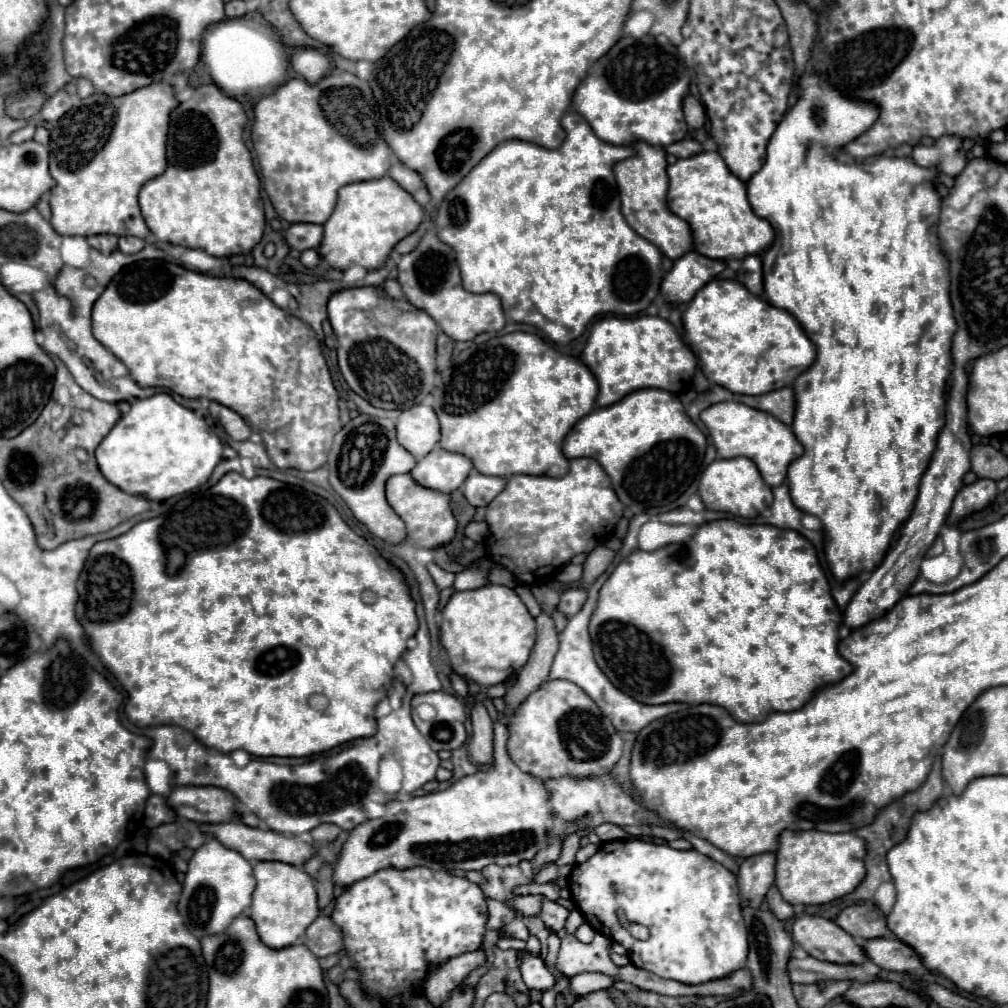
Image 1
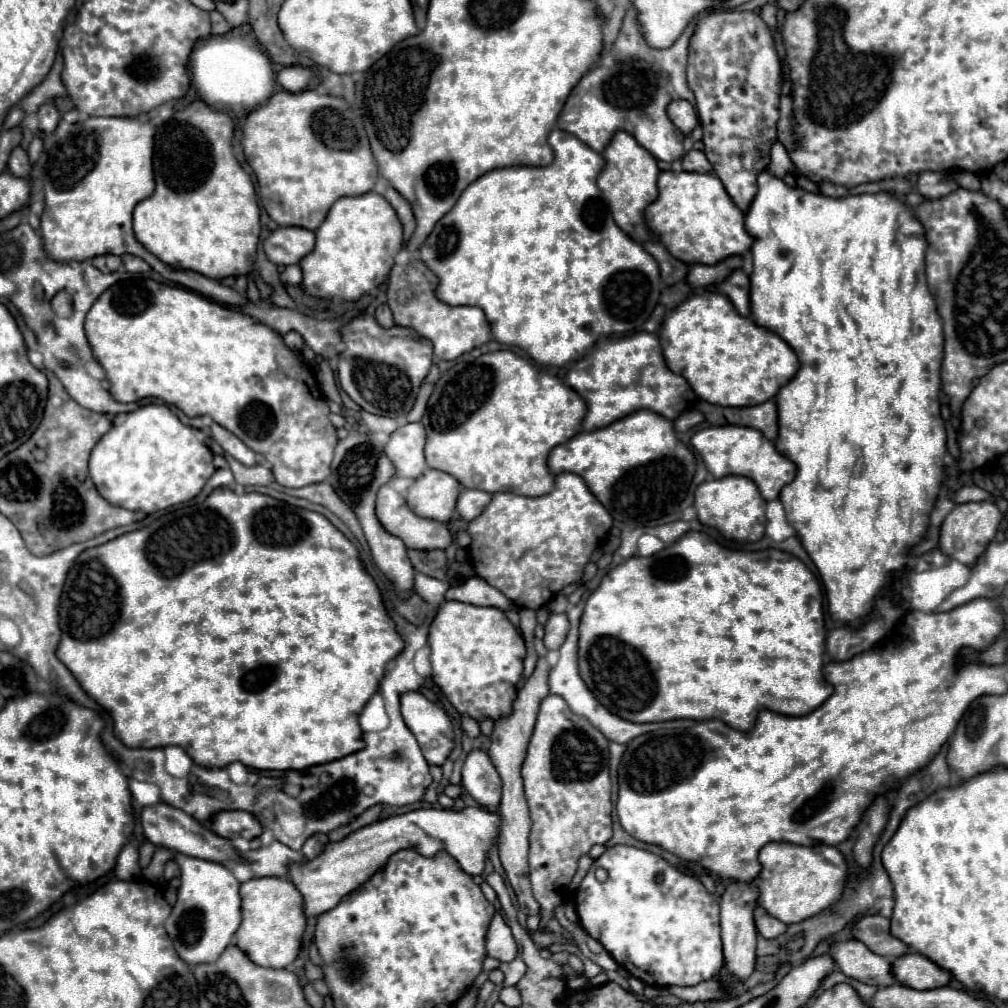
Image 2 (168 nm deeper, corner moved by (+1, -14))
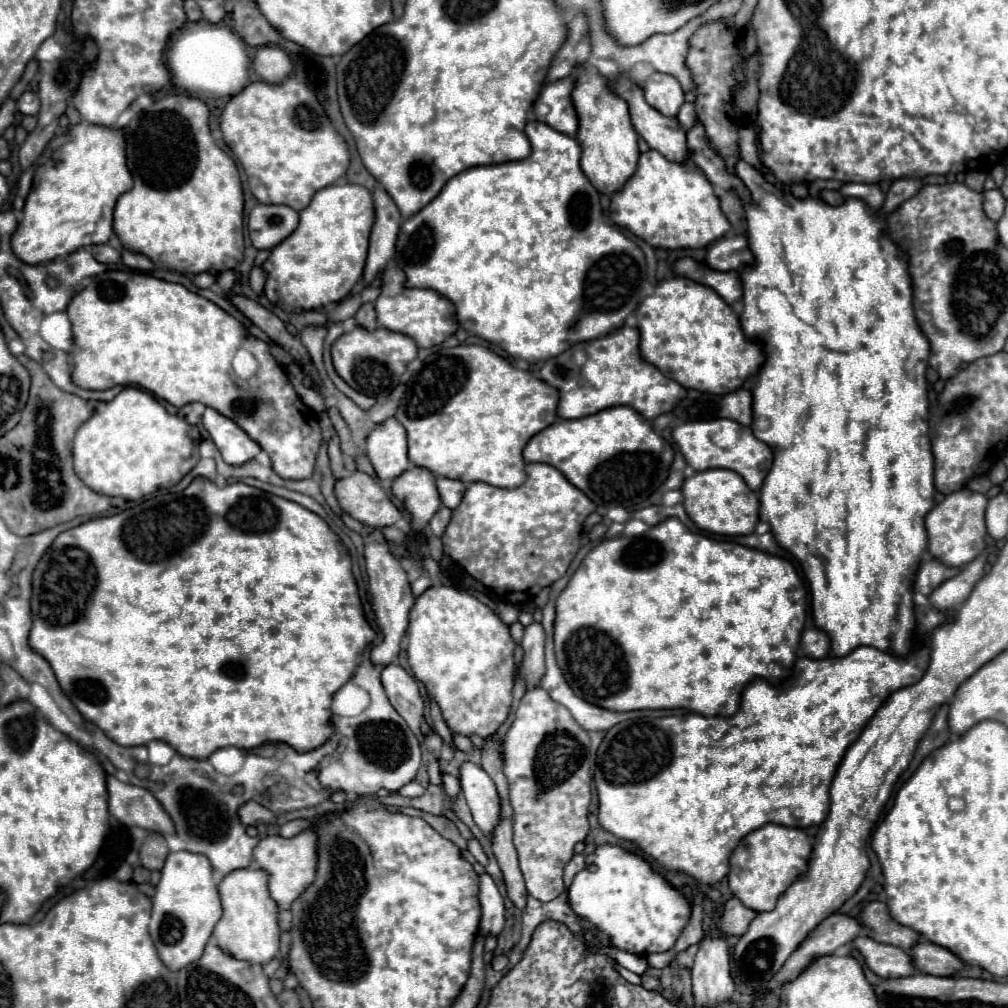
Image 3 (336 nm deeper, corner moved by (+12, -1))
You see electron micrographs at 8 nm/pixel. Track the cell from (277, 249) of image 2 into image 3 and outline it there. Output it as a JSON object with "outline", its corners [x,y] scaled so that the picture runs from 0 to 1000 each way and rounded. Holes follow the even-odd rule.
{"outline":[[[254,203],[246,215],[248,239],[254,247],[272,247],[296,225],[296,211],[284,203]]]}

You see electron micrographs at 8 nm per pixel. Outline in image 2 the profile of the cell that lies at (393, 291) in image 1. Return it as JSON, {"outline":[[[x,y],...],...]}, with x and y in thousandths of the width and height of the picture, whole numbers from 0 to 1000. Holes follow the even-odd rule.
{"outline":[[[378,302],[378,304],[374,306],[374,310],[372,310],[372,317],[374,317],[380,325],[388,325],[388,323],[392,323],[390,313],[388,313],[388,308],[386,308],[384,302]]]}

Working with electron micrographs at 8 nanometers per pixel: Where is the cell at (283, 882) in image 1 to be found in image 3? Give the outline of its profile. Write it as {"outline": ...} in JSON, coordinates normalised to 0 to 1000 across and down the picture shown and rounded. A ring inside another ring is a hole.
{"outline":[[[242,860],[226,866],[218,878],[218,894],[222,908],[212,920],[212,932],[230,949],[240,953],[262,957],[276,947],[278,939],[278,918],[276,918],[276,896],[266,884],[266,866],[258,860]]]}

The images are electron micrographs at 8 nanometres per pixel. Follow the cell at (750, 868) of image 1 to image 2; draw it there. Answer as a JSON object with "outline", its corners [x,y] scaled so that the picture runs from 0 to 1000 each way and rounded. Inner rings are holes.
{"outline":[[[725,875],[715,889],[715,933],[717,933],[717,950],[719,960],[729,966],[733,972],[741,972],[749,958],[749,933],[751,923],[747,915],[747,901],[751,895],[751,881],[739,875]]]}

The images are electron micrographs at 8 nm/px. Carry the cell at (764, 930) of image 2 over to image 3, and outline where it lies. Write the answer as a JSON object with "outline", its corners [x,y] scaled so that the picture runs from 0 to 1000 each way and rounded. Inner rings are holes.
{"outline":[[[726,890],[718,896],[718,906],[716,906],[714,918],[722,928],[732,928],[734,930],[742,924],[748,910],[750,910],[750,904],[736,898],[736,894],[732,890]]]}

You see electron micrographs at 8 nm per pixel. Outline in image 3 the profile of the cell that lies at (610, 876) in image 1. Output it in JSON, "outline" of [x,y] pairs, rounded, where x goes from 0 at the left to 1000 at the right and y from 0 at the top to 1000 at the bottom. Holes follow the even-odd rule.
{"outline":[[[605,836],[593,838],[591,844],[581,850],[579,862],[571,866],[563,882],[563,890],[565,890],[567,904],[583,912],[595,926],[603,928],[607,939],[629,947],[639,947],[639,949],[645,945],[657,945],[669,941],[673,930],[677,928],[687,908],[685,894],[671,880],[667,880],[655,866],[651,866],[641,852],[615,838],[605,838]]]}

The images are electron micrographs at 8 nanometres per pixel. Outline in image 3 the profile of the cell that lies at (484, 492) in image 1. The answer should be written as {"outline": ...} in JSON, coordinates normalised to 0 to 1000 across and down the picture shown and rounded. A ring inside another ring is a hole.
{"outline":[[[435,473],[433,481],[435,481],[435,489],[437,489],[438,499],[444,505],[452,505],[456,501],[456,497],[458,497],[458,489],[462,487],[462,481],[458,477],[444,475],[444,473]]]}

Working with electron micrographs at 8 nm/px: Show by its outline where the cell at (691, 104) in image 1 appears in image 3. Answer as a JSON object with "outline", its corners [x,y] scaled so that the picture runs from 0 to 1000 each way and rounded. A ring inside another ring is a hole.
{"outline":[[[649,72],[639,84],[641,100],[653,108],[661,116],[671,116],[677,102],[679,102],[679,90],[673,84],[673,80],[661,72]]]}

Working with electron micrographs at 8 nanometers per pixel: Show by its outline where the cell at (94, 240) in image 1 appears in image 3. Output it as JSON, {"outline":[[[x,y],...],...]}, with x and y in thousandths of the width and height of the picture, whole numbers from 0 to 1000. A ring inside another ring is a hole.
{"outline":[[[103,241],[103,243],[91,243],[89,251],[93,253],[95,259],[99,261],[117,261],[119,259],[119,249],[113,247],[111,243]]]}

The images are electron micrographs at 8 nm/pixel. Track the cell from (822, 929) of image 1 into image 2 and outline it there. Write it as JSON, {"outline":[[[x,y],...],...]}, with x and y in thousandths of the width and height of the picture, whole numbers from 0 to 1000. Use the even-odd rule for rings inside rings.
{"outline":[[[842,933],[828,937],[824,940],[824,948],[828,950],[834,964],[858,976],[884,978],[890,974],[886,966],[886,954],[878,948],[866,946],[856,935]]]}

